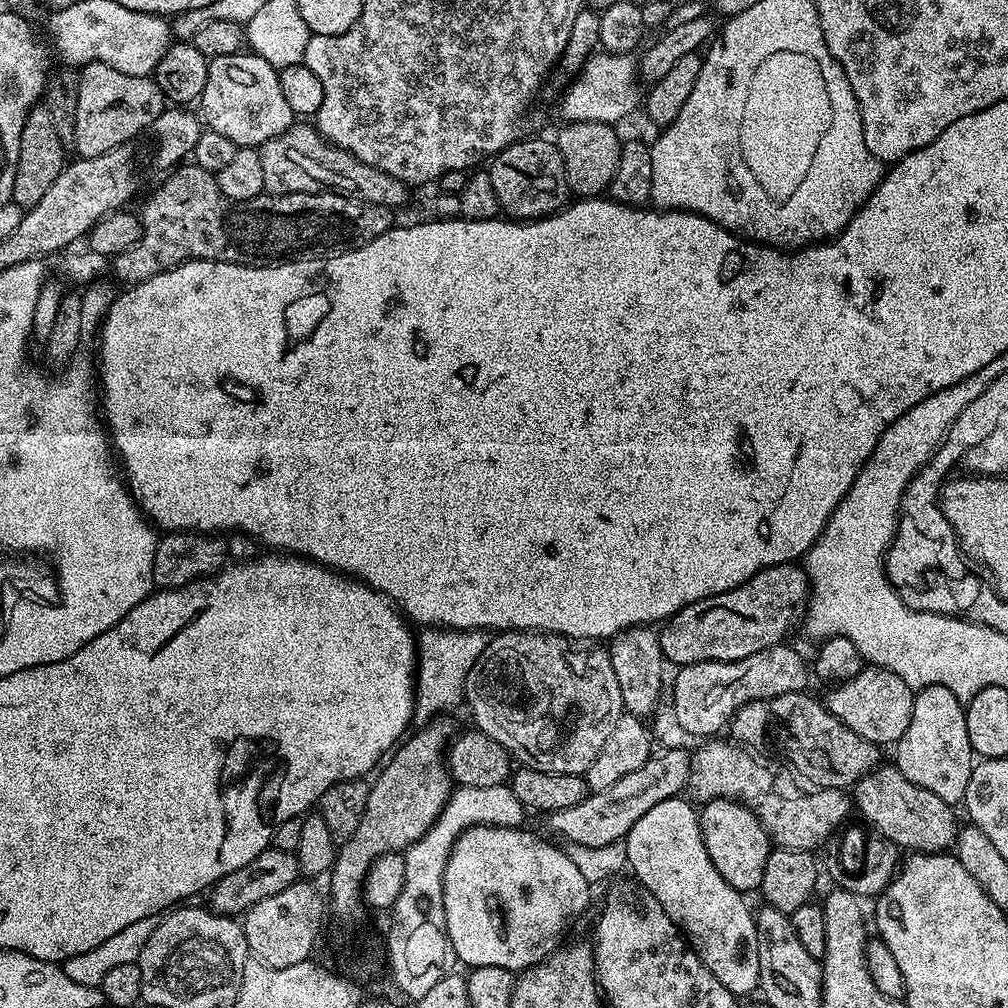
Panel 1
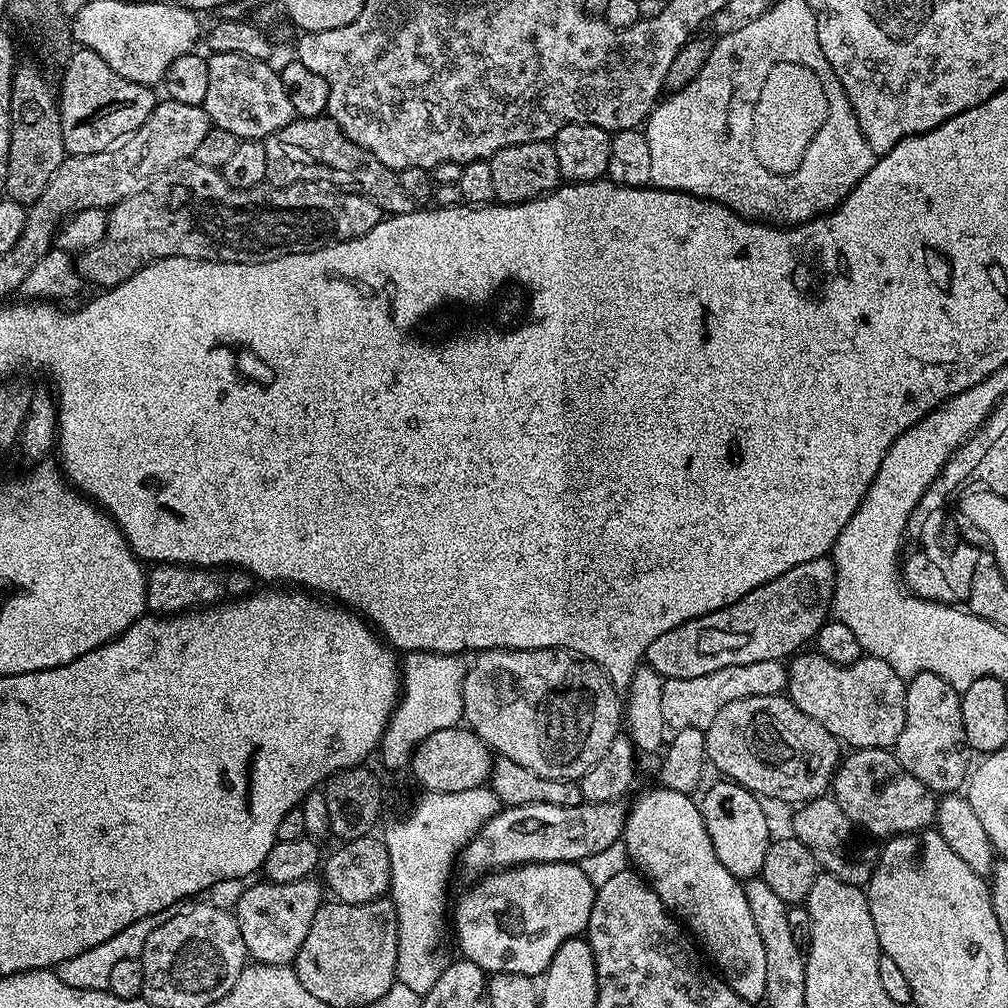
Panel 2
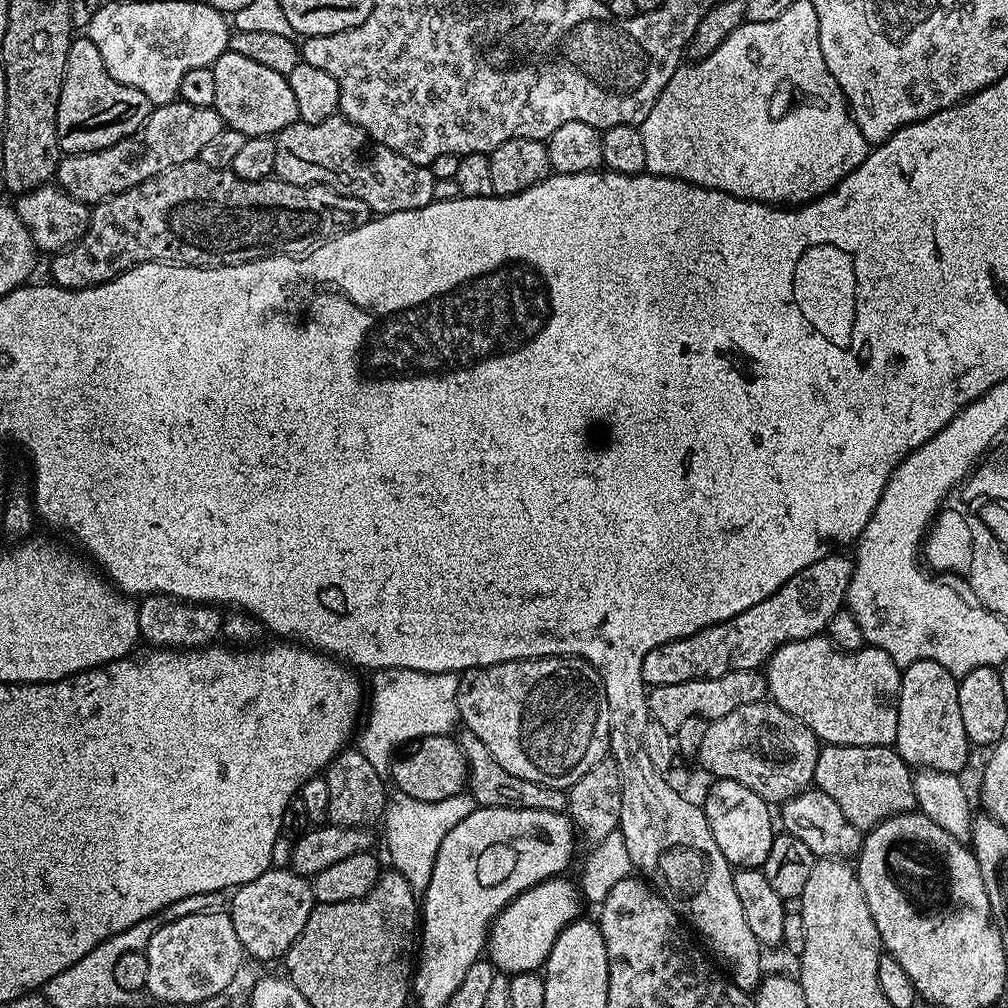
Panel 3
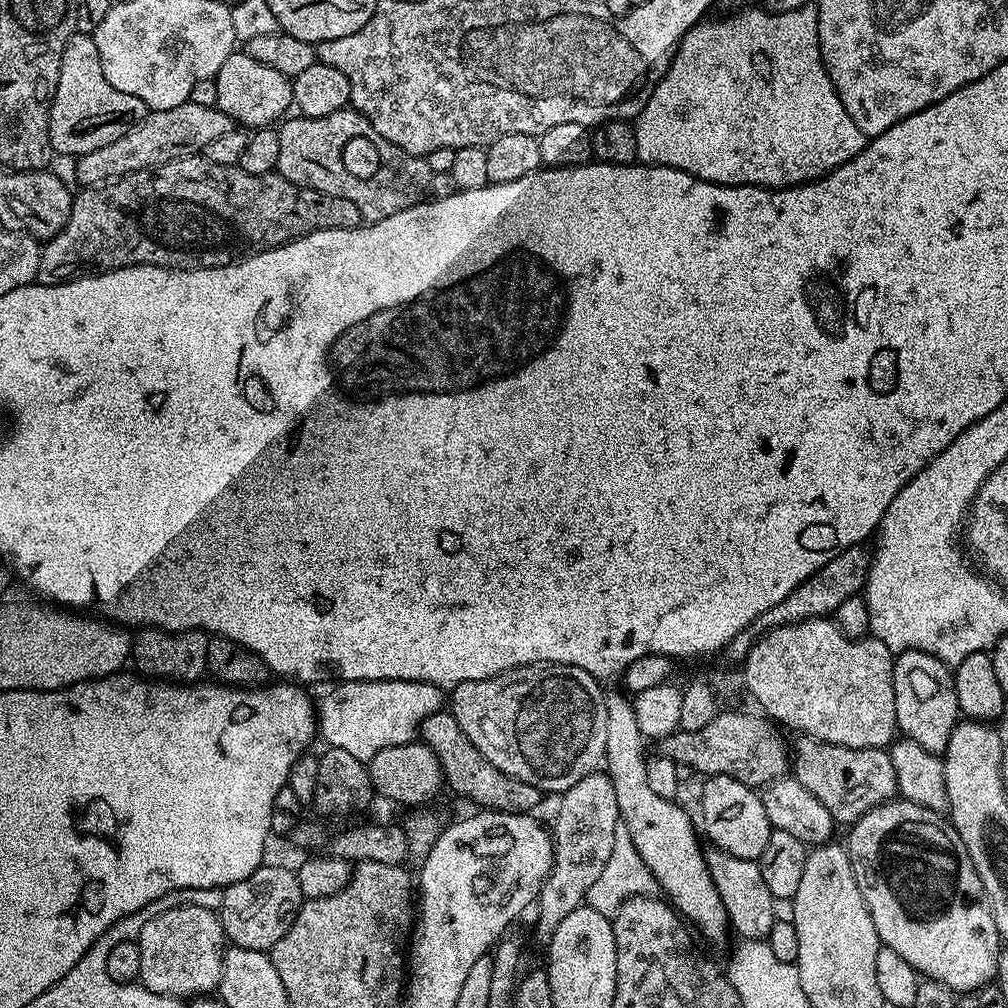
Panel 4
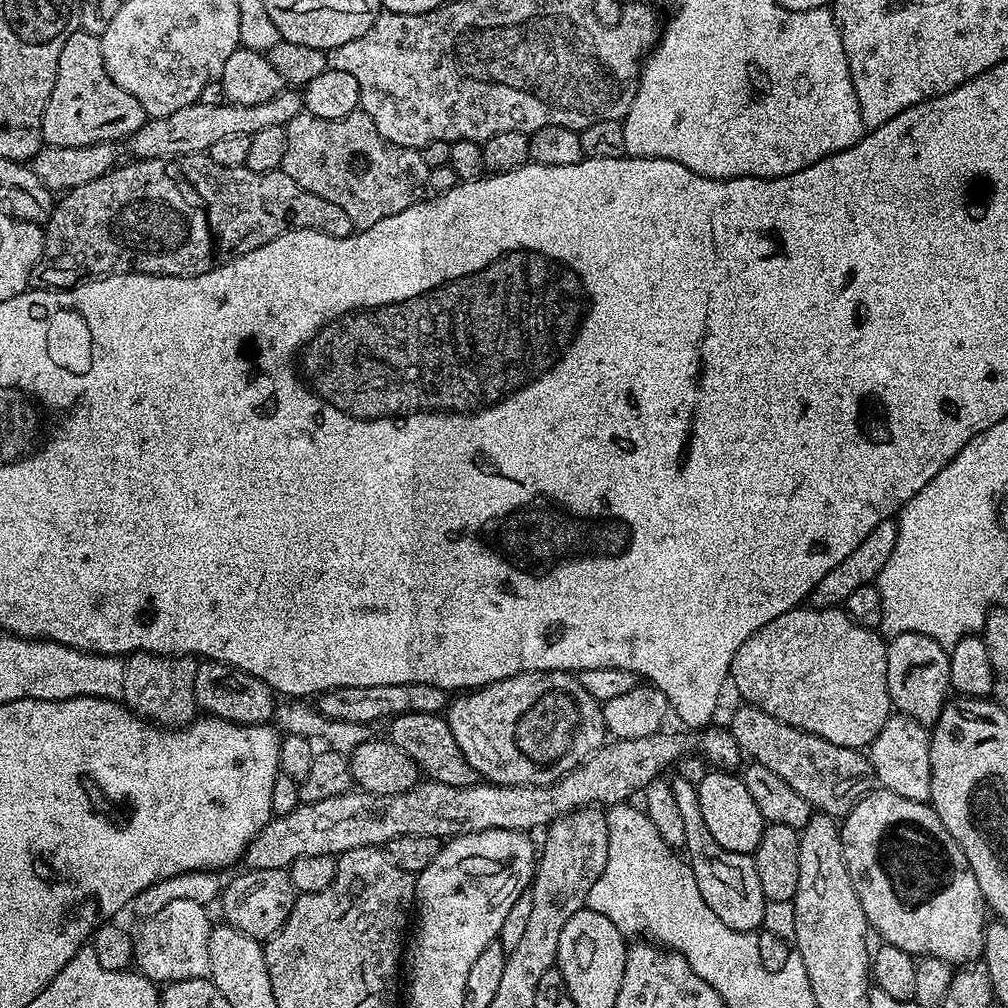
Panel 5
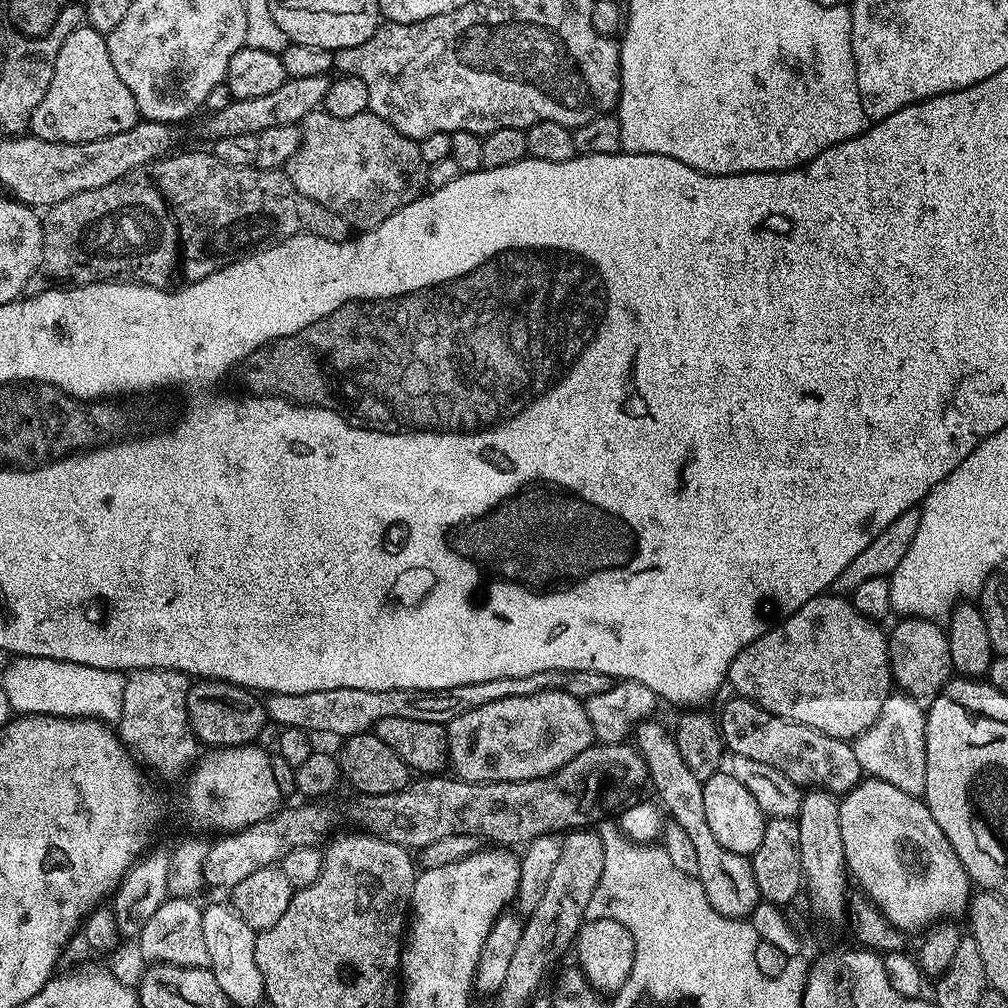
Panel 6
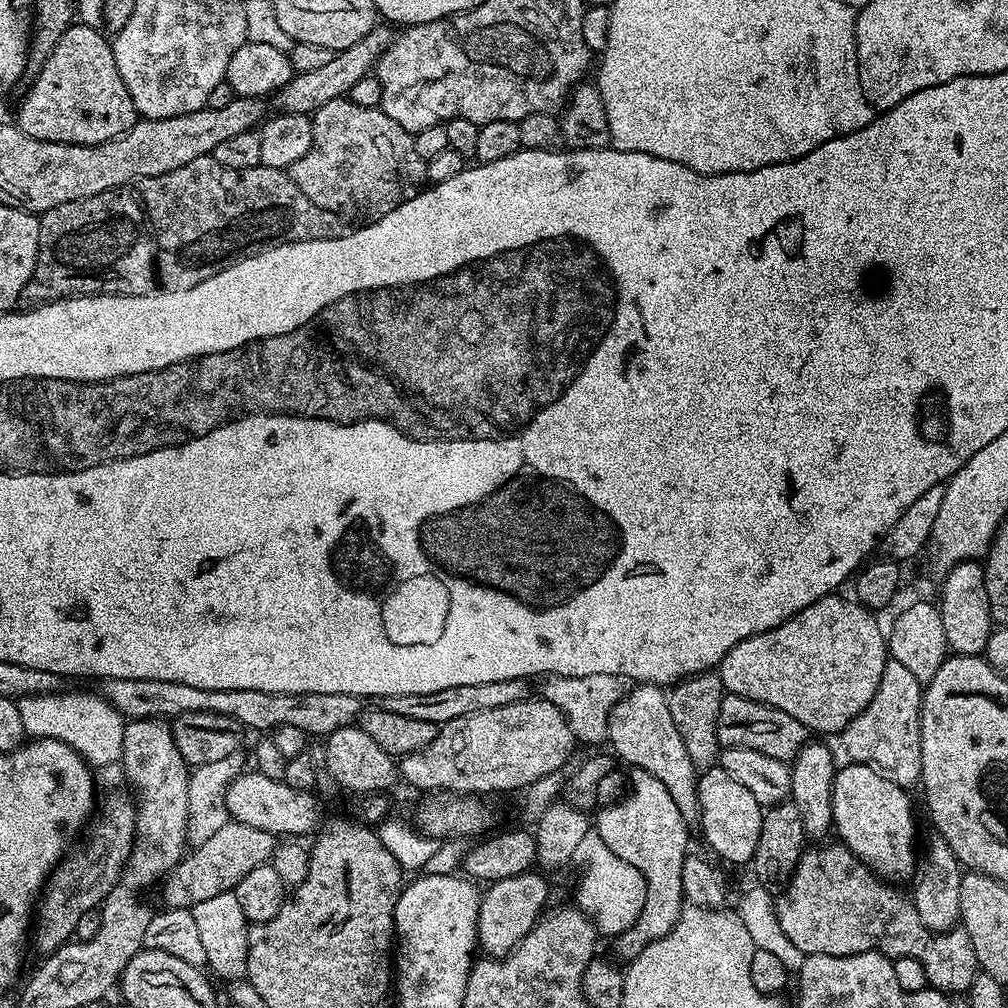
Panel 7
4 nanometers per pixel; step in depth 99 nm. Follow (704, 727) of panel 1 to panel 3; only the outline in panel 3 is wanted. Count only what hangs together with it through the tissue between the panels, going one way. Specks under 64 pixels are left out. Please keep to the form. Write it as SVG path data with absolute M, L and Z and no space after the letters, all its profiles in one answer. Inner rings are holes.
M751 668L750 670L734 670L730 674L711 676L705 680L691 680L690 682L674 682L674 686L658 686L648 693L648 714L651 723L662 726L662 730L676 733L686 718L700 716L709 722L730 714L730 710L738 710L738 706L750 706L750 702L758 702L768 696L768 677L763 671Z

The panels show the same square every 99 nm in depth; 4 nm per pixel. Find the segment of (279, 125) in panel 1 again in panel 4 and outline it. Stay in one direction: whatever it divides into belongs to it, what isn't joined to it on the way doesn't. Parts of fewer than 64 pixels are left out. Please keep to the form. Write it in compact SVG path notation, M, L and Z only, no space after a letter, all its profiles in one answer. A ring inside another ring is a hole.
M232 51L230 58L222 62L222 70L218 70L214 79L218 86L216 107L245 129L255 130L275 125L285 115L283 112L293 107L291 79L278 74L278 70L273 70L271 66L262 66L262 62L250 58L247 51Z

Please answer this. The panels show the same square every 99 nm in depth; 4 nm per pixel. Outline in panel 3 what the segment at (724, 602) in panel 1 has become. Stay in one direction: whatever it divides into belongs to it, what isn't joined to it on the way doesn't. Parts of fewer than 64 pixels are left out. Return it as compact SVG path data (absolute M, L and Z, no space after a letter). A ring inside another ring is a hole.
M833 554L826 558L818 558L818 562L810 562L810 566L800 568L790 582L786 582L770 598L758 602L758 606L750 606L750 610L742 610L734 618L726 622L718 622L709 628L698 630L686 638L678 638L674 642L662 642L662 646L654 646L646 658L642 658L642 678L645 685L674 686L674 682L690 682L691 680L705 680L711 676L730 674L734 670L759 669L767 665L768 659L775 654L783 644L789 644L802 638L819 636L825 631L834 618L845 607L848 599L848 587L852 578L853 557Z

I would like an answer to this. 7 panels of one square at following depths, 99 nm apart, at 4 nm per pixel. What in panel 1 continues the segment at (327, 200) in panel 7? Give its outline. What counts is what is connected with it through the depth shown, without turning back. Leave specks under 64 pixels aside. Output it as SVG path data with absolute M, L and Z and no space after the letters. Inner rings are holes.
M304 122L293 123L291 128L287 128L278 138L270 138L270 142L261 144L258 151L262 158L262 182L264 192L274 196L285 196L291 192L322 192L331 190L341 196L350 196L358 200L365 200L371 204L381 204L393 210L407 198L410 192L409 185L402 183L398 178L386 174L382 170L374 170L374 166L366 166L354 154L346 150L337 148L335 144L328 143L315 127L308 128Z

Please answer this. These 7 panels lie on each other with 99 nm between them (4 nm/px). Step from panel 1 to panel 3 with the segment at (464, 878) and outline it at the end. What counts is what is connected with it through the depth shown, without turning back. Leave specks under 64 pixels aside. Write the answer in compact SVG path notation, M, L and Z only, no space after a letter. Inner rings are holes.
M559 875L543 880L535 888L516 897L492 920L492 927L488 929L486 956L501 973L515 974L543 969L558 934L581 915L581 889L573 881L572 885L564 879L568 878Z

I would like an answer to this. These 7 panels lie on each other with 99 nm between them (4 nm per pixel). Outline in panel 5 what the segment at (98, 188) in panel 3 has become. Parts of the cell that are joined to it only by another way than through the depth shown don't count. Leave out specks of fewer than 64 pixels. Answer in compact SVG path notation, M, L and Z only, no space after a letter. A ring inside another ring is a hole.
M285 87L284 91L274 94L274 98L262 102L258 106L242 106L229 104L222 106L206 106L202 103L182 106L182 110L174 110L174 114L153 116L145 119L144 125L133 136L127 137L126 145L137 160L167 160L170 156L186 156L189 154L207 153L214 142L222 138L230 138L234 134L253 136L265 126L287 126L299 112L304 111L303 95L295 87Z

